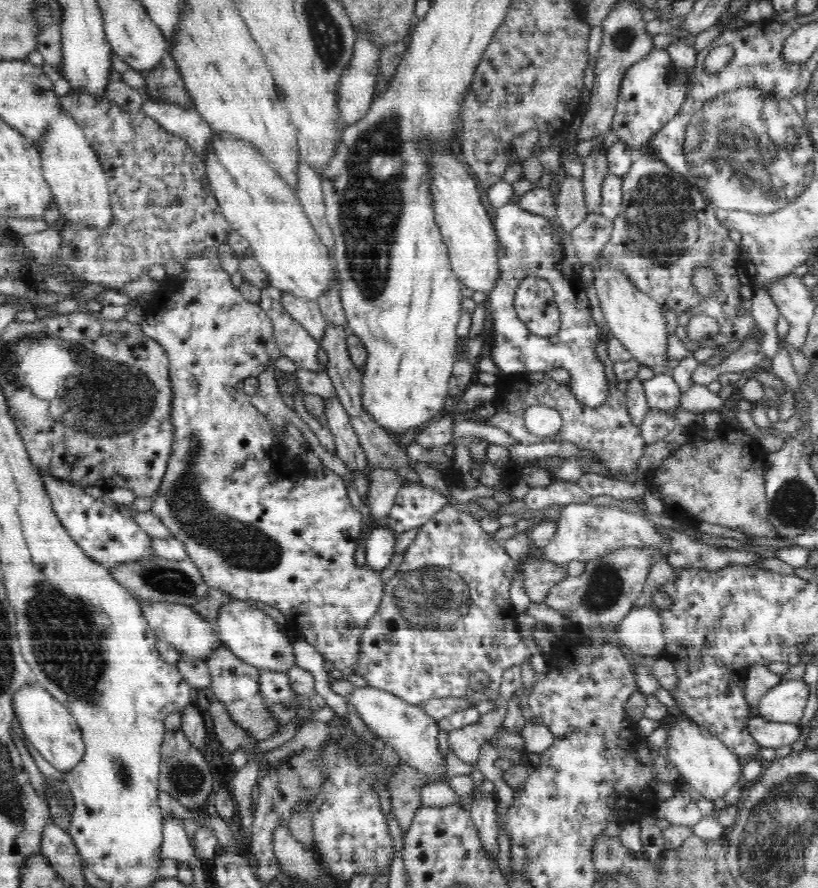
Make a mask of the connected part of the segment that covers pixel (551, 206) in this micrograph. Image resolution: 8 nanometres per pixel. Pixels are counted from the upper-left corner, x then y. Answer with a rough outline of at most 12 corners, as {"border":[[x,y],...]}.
{"border":[[536,187],[515,200],[522,211],[538,213],[552,222],[560,237],[557,218],[549,189]]}

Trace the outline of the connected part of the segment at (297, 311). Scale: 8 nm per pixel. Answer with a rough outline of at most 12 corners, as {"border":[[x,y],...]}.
{"border":[[281,294],[286,313],[319,342],[328,322],[318,303]]}

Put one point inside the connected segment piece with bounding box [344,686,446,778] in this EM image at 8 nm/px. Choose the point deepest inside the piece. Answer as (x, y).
(406, 728)

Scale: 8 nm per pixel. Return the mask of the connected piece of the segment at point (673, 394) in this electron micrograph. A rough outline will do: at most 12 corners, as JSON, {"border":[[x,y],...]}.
{"border":[[659,372],[643,381],[649,406],[668,411],[683,393],[673,375]]}

